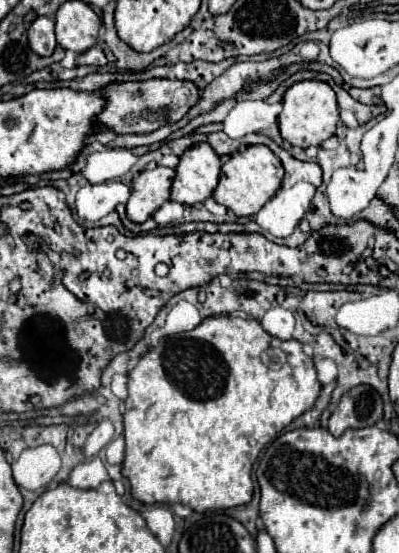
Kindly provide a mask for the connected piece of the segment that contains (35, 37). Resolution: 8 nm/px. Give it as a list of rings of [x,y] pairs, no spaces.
[[[39,16],[29,28],[29,46],[37,56],[51,56],[55,42],[55,22],[53,18]]]

